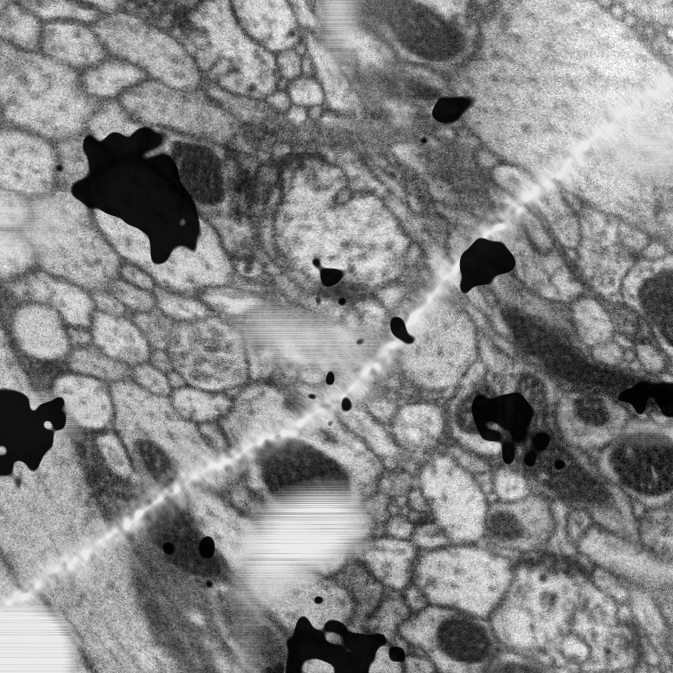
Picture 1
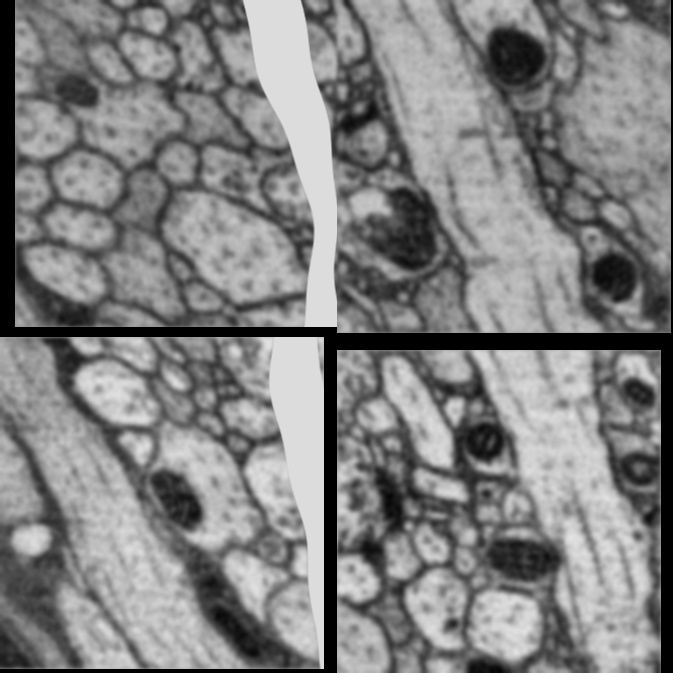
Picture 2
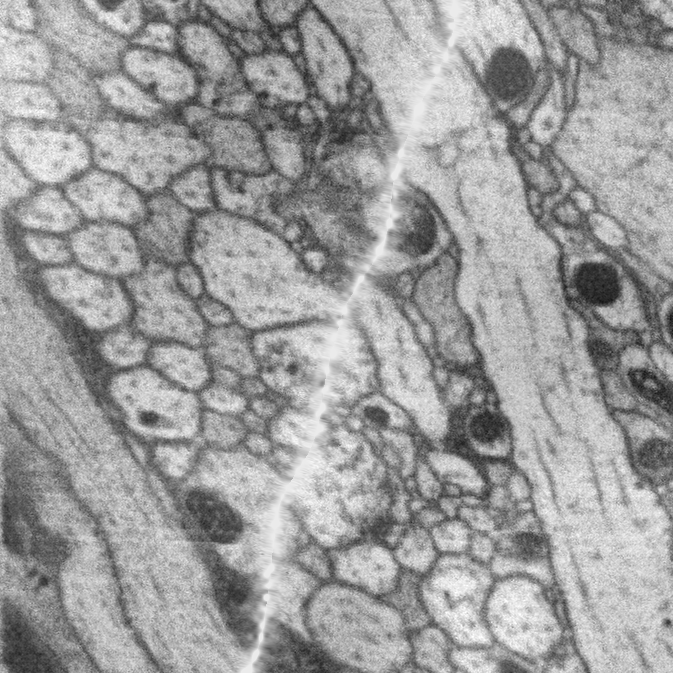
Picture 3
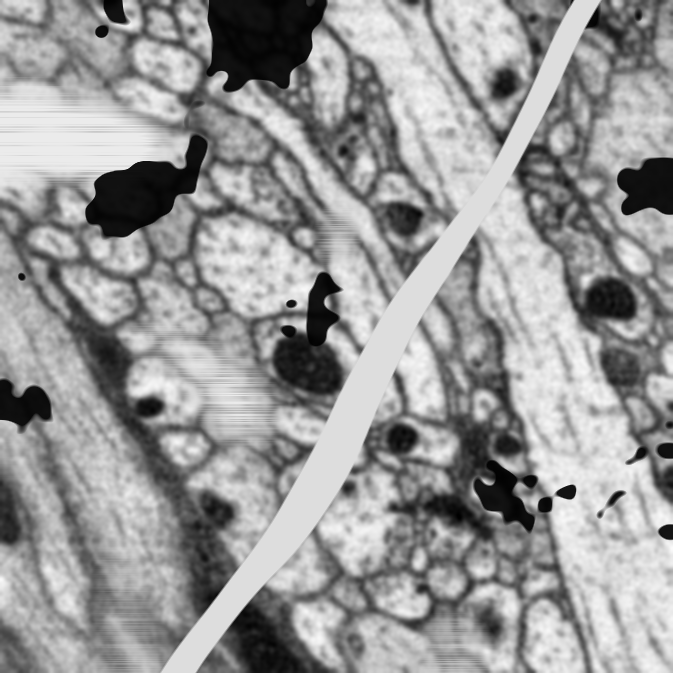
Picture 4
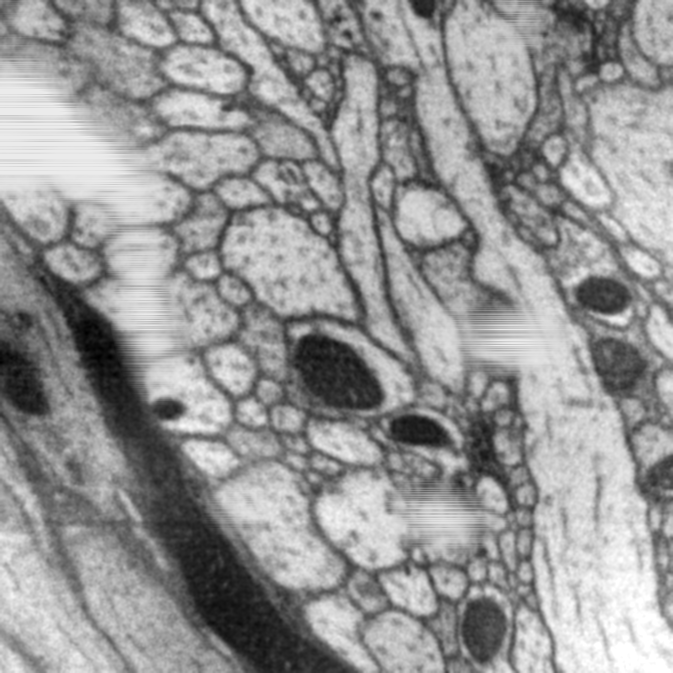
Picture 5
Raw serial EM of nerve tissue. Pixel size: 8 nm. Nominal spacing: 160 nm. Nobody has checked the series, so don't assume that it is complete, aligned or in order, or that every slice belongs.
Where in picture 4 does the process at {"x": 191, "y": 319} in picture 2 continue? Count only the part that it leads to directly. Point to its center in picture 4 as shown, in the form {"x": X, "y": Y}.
{"x": 233, "y": 336}

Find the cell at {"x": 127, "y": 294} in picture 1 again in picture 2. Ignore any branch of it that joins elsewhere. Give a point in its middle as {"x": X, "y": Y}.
{"x": 201, "y": 298}

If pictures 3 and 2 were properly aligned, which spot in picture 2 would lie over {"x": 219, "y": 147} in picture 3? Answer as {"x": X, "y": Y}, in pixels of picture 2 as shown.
{"x": 214, "y": 135}

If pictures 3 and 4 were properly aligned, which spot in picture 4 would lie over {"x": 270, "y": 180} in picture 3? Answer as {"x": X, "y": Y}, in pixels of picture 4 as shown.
{"x": 258, "y": 165}

